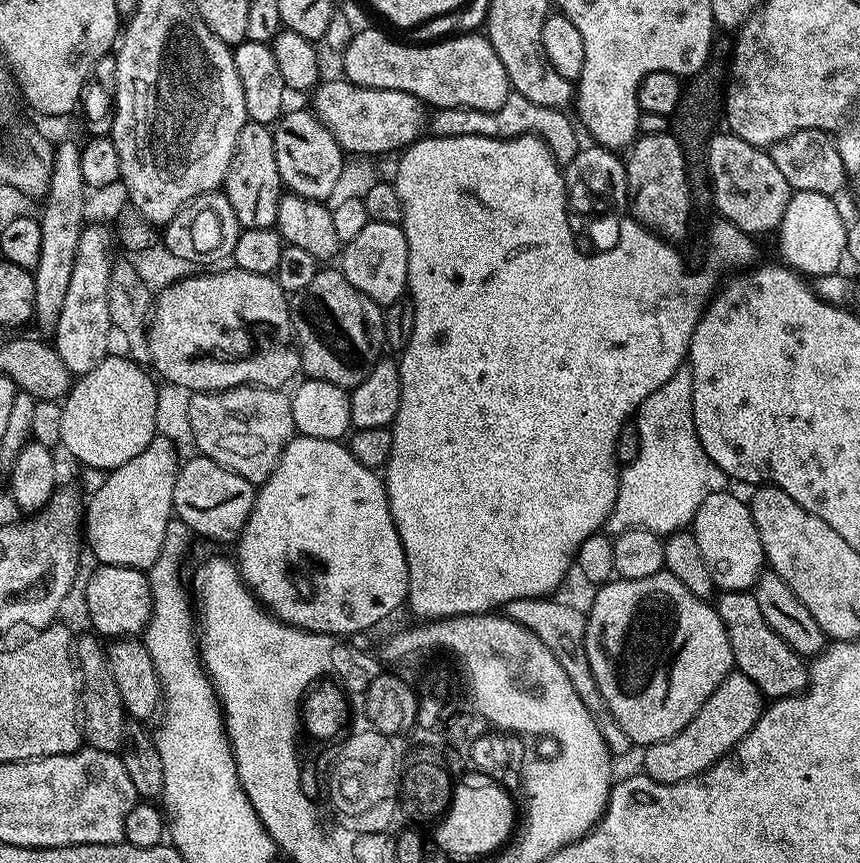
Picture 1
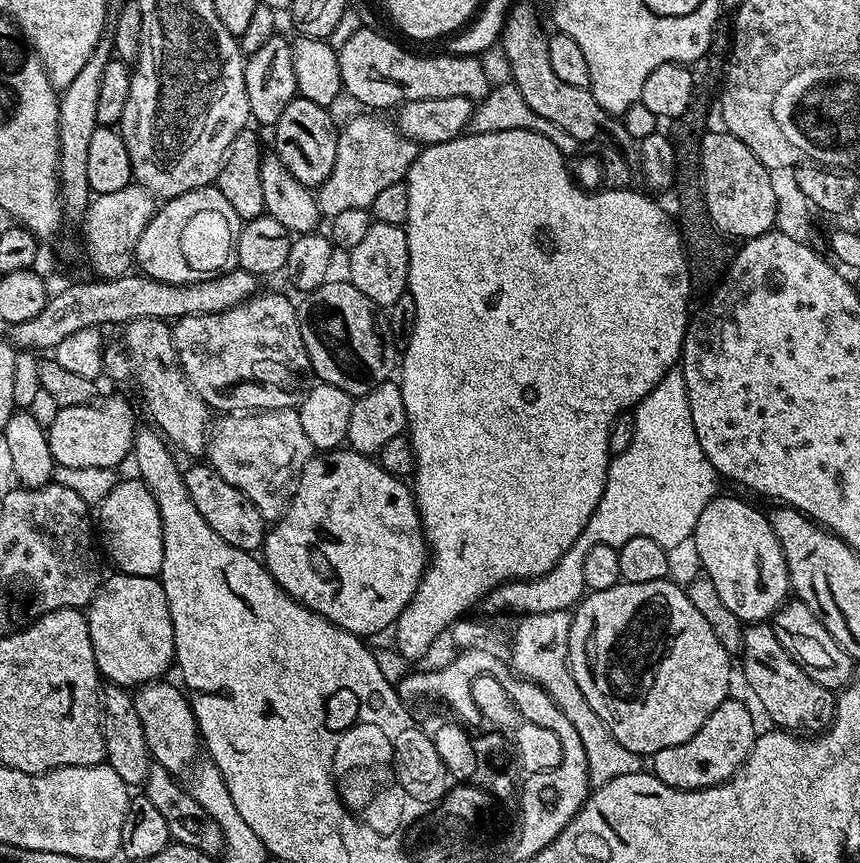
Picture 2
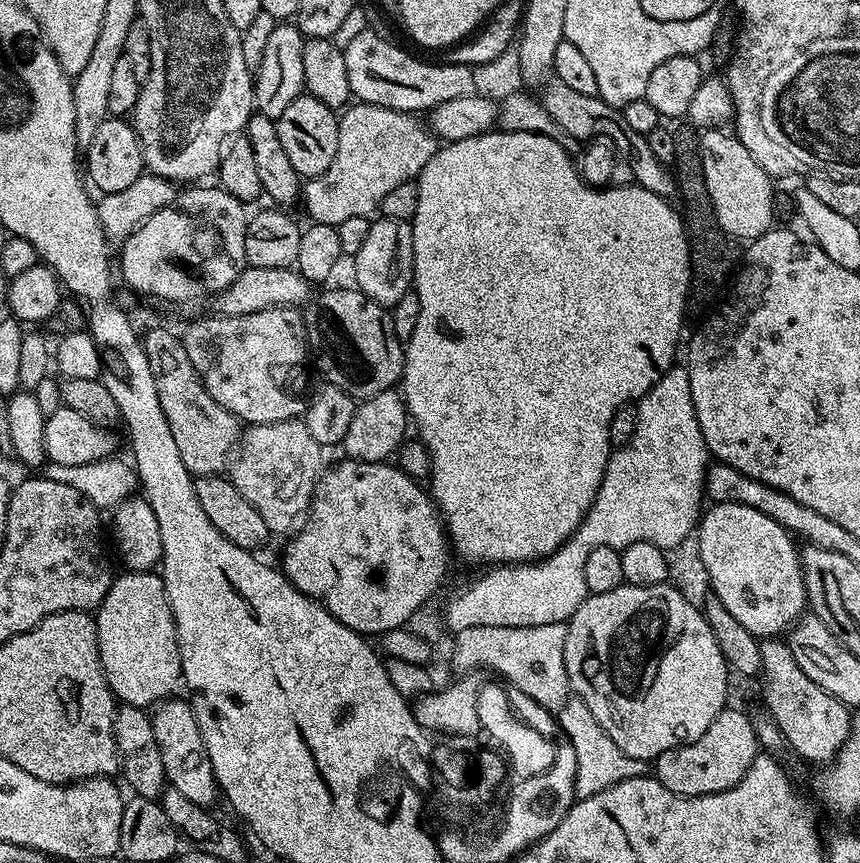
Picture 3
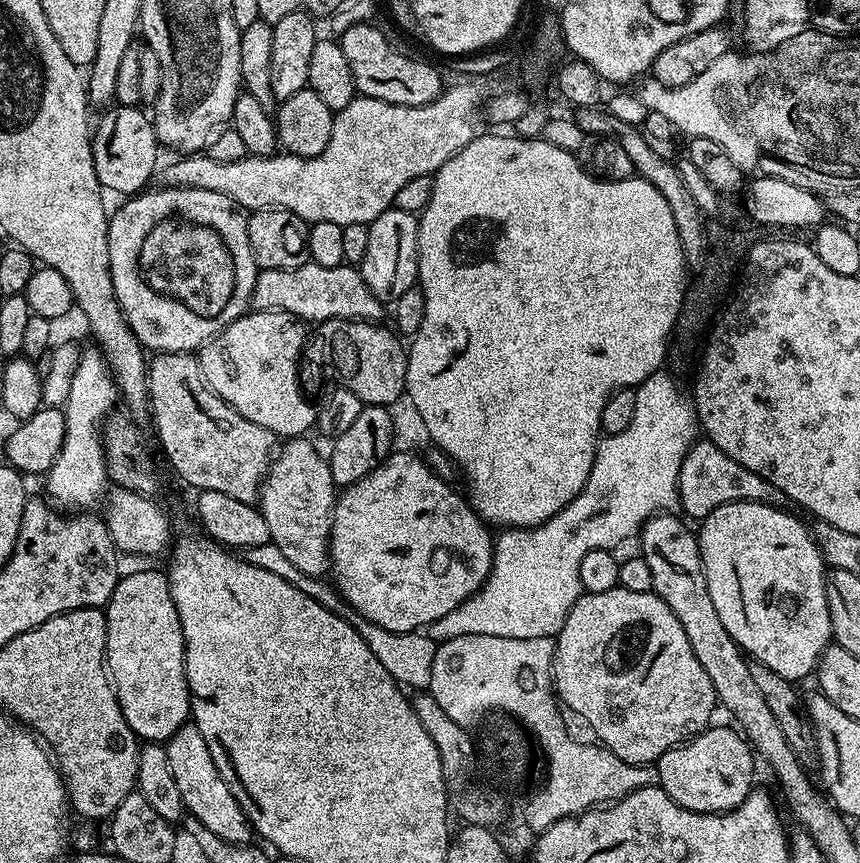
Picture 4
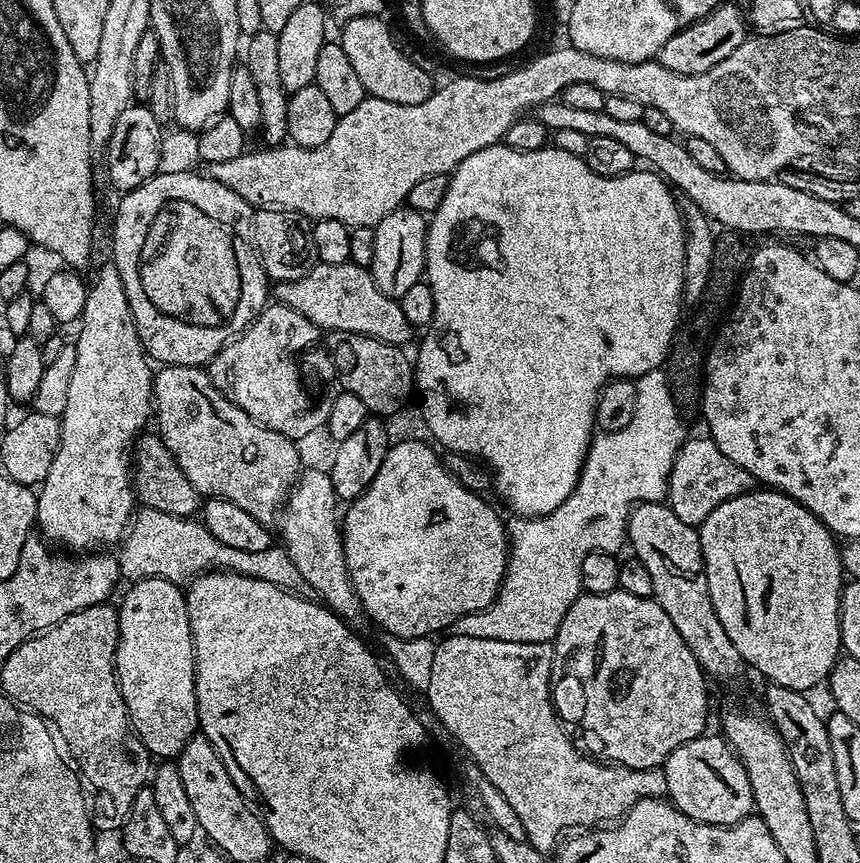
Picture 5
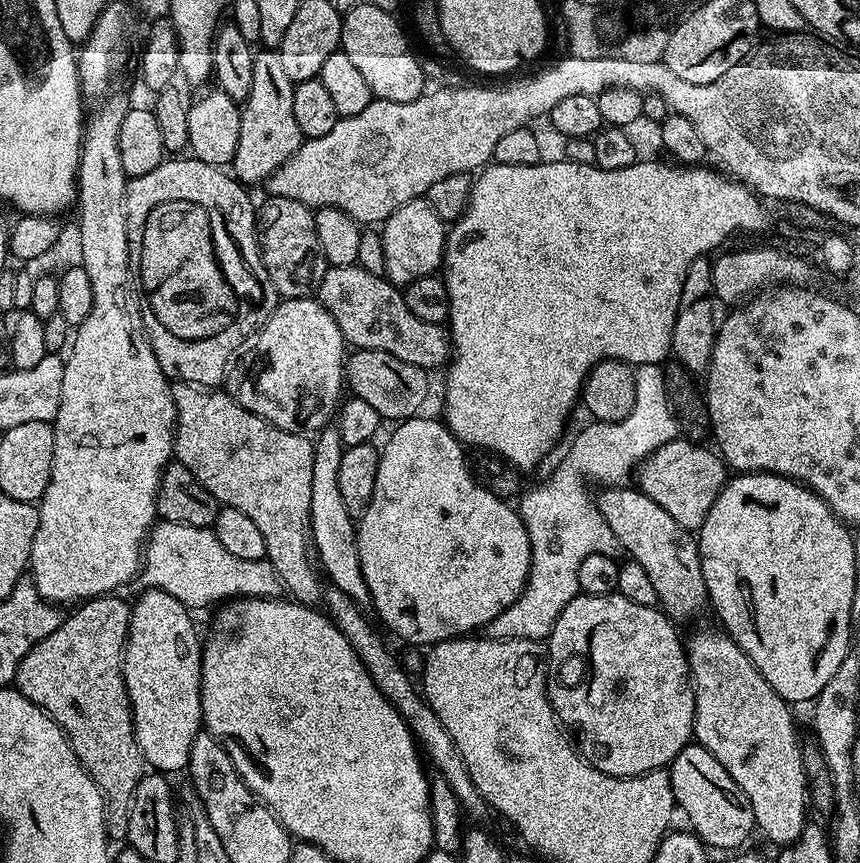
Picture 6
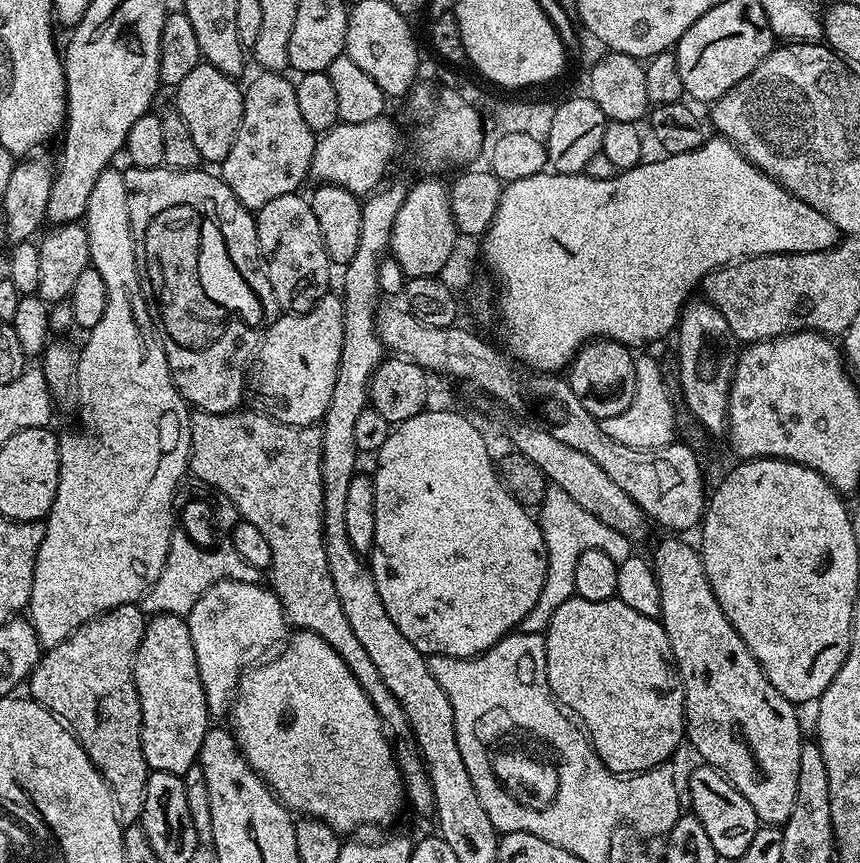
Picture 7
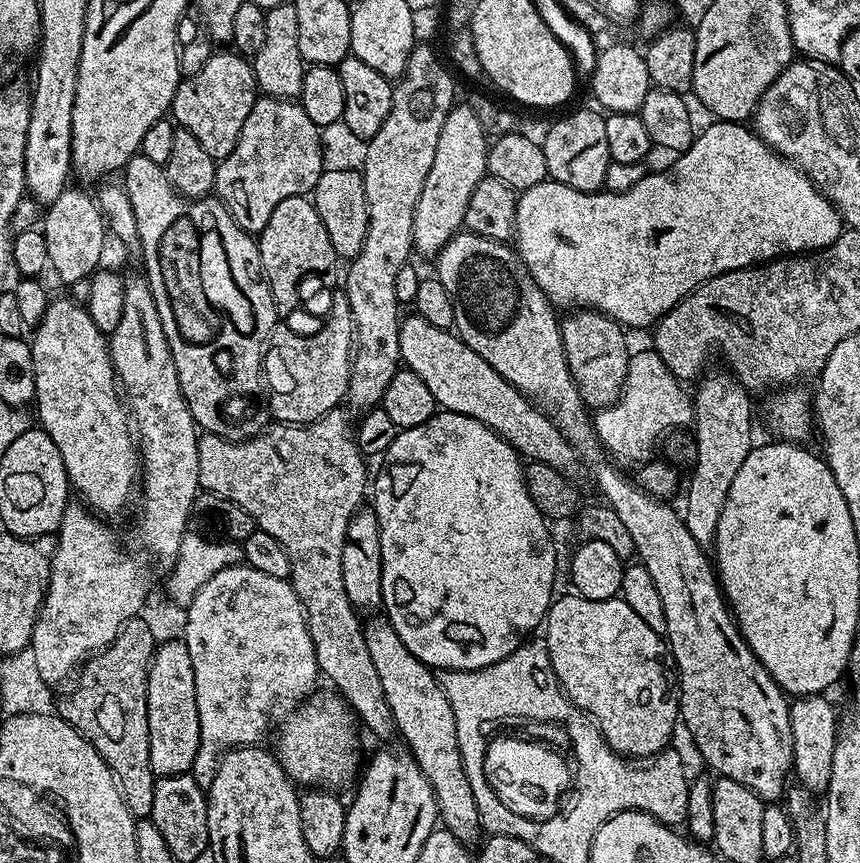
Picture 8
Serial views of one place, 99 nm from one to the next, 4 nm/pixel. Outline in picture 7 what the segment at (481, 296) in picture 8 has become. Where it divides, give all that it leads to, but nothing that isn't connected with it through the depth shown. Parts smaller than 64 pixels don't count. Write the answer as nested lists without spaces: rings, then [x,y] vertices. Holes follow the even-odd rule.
[[[668,534],[665,536],[668,537],[657,546],[656,553],[650,556],[650,563],[656,569],[658,590],[662,590],[662,610],[660,611],[659,619],[666,630],[666,638],[670,642],[672,658],[676,662],[676,670],[684,689],[684,731],[687,743],[690,742],[696,747],[696,752],[704,759],[701,761],[705,765],[719,768],[720,773],[740,791],[742,798],[746,798],[746,802],[750,802],[750,806],[754,806],[754,814],[761,825],[782,826],[790,818],[790,813],[794,810],[794,794],[798,794],[798,758],[800,757],[802,737],[800,737],[800,720],[796,717],[796,712],[798,712],[797,705],[793,704],[791,700],[787,700],[768,681],[766,674],[760,668],[760,664],[754,658],[754,654],[750,654],[746,642],[742,642],[742,638],[736,633],[734,626],[730,626],[726,614],[722,614],[722,606],[718,606],[718,598],[714,598],[714,590],[710,590],[710,582],[704,573],[699,551],[693,545],[691,548],[684,541],[684,538],[681,538],[679,535]]]

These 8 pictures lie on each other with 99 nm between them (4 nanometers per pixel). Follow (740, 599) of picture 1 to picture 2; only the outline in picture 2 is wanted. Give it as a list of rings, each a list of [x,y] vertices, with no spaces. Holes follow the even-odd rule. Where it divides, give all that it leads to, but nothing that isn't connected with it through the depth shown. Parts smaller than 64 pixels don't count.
[[[752,622],[742,632],[742,657],[744,656],[744,680],[748,683],[750,691],[756,695],[756,700],[772,715],[773,725],[784,727],[788,730],[804,730],[800,728],[823,729],[831,725],[834,719],[834,696],[829,689],[824,688],[814,678],[804,673],[800,663],[794,659],[788,651],[778,642],[771,623]]]

